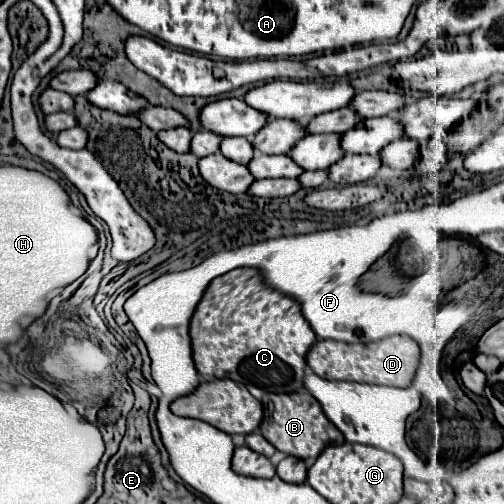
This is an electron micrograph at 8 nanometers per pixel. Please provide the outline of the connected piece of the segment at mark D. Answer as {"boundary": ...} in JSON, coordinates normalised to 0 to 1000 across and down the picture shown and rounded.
{"boundary":[[[778,665],[758,677],[710,685],[710,681],[679,681],[679,677],[631,677],[615,688],[607,716],[627,744],[643,744],[647,752],[675,756],[714,756],[714,760],[746,760],[746,764],[778,764],[778,768],[810,768],[821,752],[833,688],[821,673],[806,665]]]}

